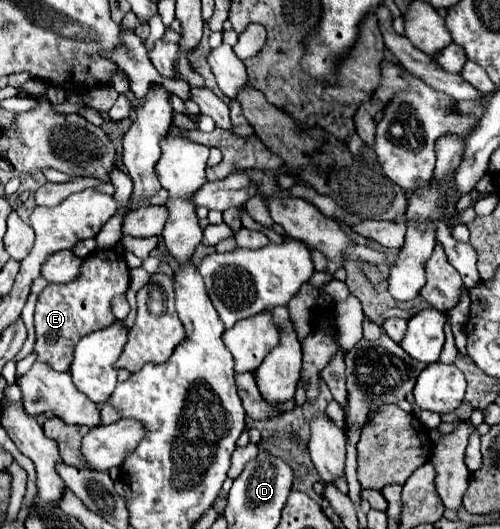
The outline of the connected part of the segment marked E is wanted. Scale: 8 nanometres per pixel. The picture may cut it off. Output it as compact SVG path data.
M115 248L91 252L83 260L79 276L75 280L65 284L47 284L41 290L35 308L35 352L39 360L49 362L57 370L69 370L75 342L81 340L85 334L107 328L115 322L115 316L111 312L111 300L115 296L125 296L127 288L129 268L123 260L123 254L119 254Z

